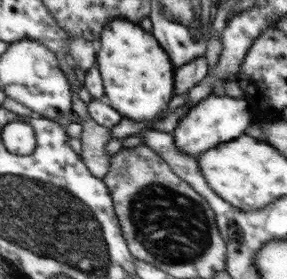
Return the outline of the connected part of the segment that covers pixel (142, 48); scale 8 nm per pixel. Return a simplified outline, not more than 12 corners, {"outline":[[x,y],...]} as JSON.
{"outline":[[119,18],[98,64],[107,101],[149,121],[173,97],[173,63],[151,32]]}

